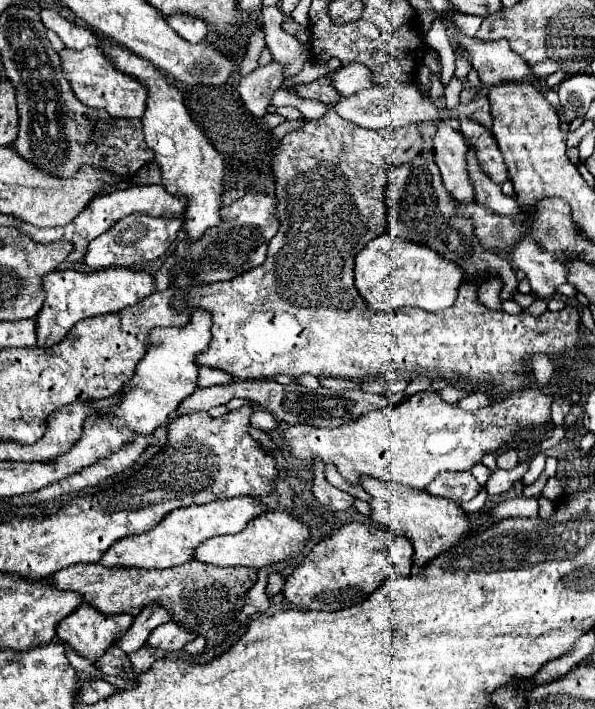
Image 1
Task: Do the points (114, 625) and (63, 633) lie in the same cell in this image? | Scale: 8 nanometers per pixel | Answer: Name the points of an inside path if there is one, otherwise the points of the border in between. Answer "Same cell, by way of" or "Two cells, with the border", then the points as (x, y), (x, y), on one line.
Same cell, by way of (87, 649)

